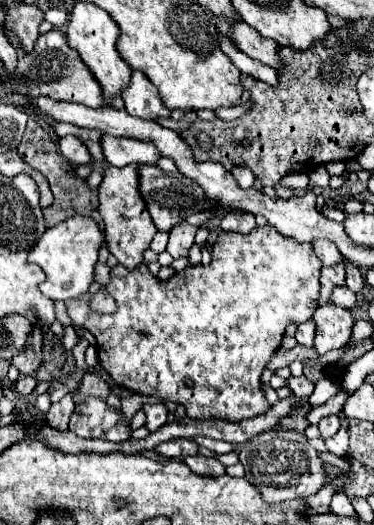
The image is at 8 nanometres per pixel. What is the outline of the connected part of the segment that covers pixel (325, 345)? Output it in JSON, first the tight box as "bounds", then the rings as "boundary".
{"bounds":[312,303,354,355],"boundary":[[[326,303],[324,307],[316,309],[312,319],[316,321],[314,349],[320,355],[324,355],[332,349],[340,349],[350,341],[354,321],[352,321],[352,315],[348,309]]]}

